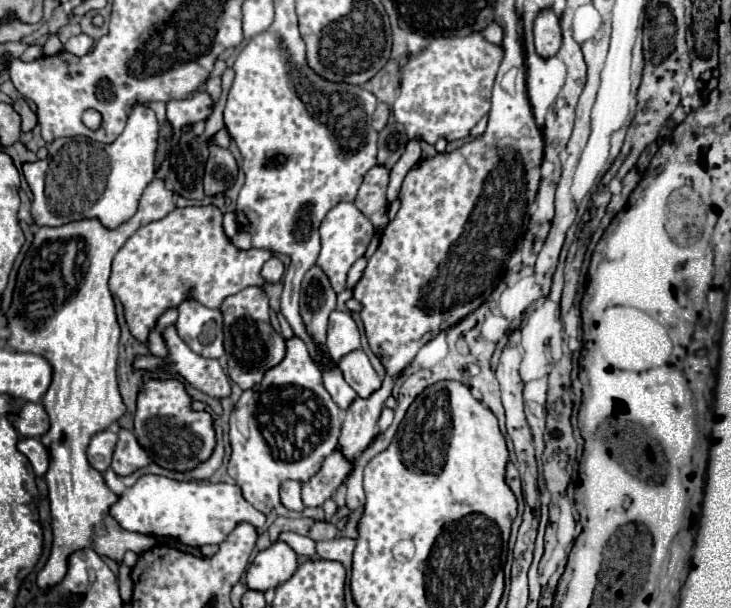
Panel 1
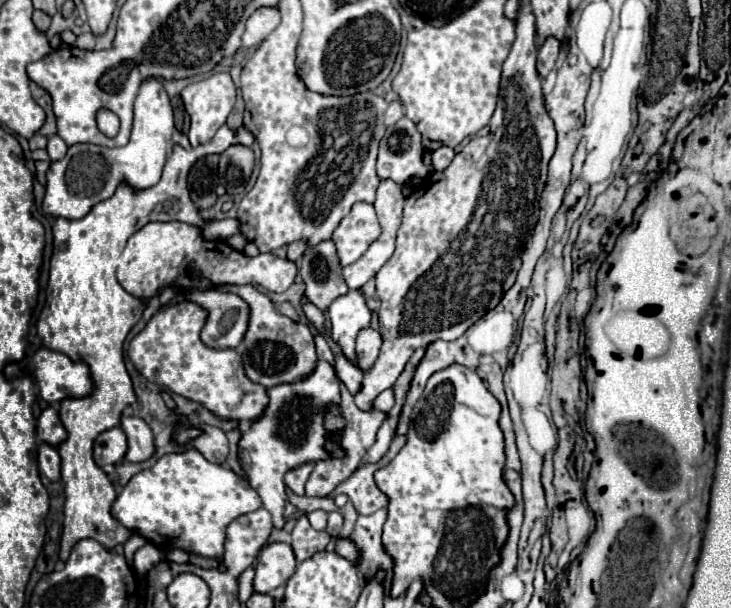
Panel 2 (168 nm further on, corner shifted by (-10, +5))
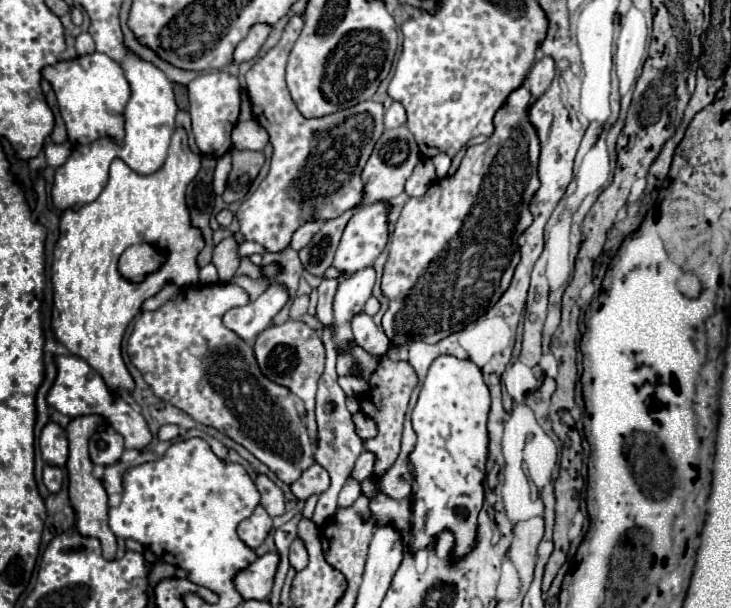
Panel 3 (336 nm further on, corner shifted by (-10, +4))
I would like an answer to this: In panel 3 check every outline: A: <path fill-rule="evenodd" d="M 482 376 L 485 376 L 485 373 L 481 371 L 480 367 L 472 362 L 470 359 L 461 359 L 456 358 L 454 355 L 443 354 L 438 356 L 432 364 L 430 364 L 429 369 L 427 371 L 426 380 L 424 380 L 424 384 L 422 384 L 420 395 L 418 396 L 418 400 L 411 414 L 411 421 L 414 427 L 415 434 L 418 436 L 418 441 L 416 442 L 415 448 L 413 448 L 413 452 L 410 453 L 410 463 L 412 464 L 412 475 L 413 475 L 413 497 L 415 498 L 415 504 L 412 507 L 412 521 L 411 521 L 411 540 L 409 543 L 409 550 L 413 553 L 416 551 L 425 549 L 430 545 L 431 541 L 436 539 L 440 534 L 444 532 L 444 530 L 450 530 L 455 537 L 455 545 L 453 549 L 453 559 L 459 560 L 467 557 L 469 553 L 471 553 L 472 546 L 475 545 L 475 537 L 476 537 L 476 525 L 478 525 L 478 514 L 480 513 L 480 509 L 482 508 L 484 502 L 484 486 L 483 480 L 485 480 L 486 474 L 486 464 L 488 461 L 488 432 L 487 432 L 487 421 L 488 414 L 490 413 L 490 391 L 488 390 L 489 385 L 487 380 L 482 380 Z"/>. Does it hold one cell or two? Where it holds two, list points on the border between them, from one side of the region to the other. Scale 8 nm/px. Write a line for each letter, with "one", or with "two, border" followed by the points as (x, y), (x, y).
A: one

